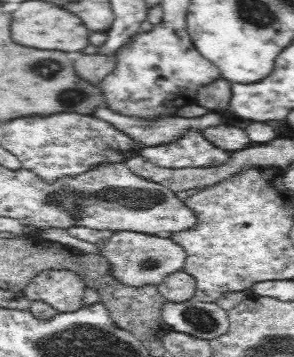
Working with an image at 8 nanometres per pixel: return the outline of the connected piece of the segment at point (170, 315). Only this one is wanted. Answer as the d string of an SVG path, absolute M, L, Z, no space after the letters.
M196 298L186 302L164 302L161 318L171 331L207 341L226 335L230 331L226 310L216 303L200 302Z

